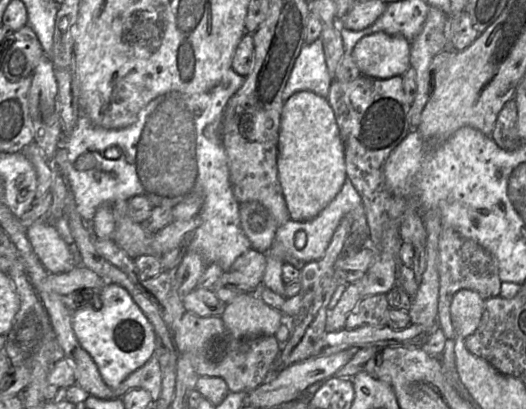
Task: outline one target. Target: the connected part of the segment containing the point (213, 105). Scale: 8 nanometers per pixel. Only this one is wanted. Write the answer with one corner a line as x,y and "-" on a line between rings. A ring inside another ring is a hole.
232,68
228,69
225,75
223,76
220,83
205,93
199,94
185,94
178,91
171,91
160,95
150,101
138,114
138,118
135,123
132,125
123,128
123,129
106,129
99,126
94,125
90,119
82,113
78,121
73,128
73,130
69,134
63,134
60,140
60,147
63,147
67,150
67,161
63,162
61,165
61,169
59,172
65,177
69,190
74,195
74,200
76,204
77,211
82,219
90,224
97,208
105,203
113,203
117,200
129,200
134,196
145,196
147,197
154,207
172,207
174,208
181,201
188,199
190,197
201,197
203,199
203,206
200,210
199,214
201,217
201,224
197,228
193,240
188,246
187,252
197,253
201,256
204,262
209,265
212,263
218,264
224,273
229,272
230,267
236,261
236,259
242,254
246,253
248,250
252,249
251,242
245,235
240,222
240,203
236,200
233,190
230,184
229,179
229,165
228,165
228,157
225,151
225,147
223,145
222,139
222,117
229,99
242,87
245,81
245,77
236,73
-
85,158
96,158
97,165
95,168
90,170
79,170
76,166
77,160
83,160

